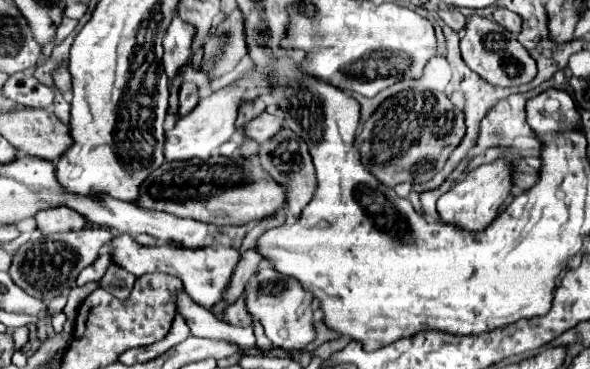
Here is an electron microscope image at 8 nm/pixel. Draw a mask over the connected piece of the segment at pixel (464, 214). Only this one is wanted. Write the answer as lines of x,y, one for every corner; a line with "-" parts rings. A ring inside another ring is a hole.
496,159
494,163
480,165
478,169
466,173
462,181
454,183
450,191
446,191
438,199
438,215
444,223
452,223
460,229
482,231
486,229
486,225
490,225
490,221
494,221
502,203
508,199
510,185
512,185
512,177
510,177
510,165
506,165
506,161

